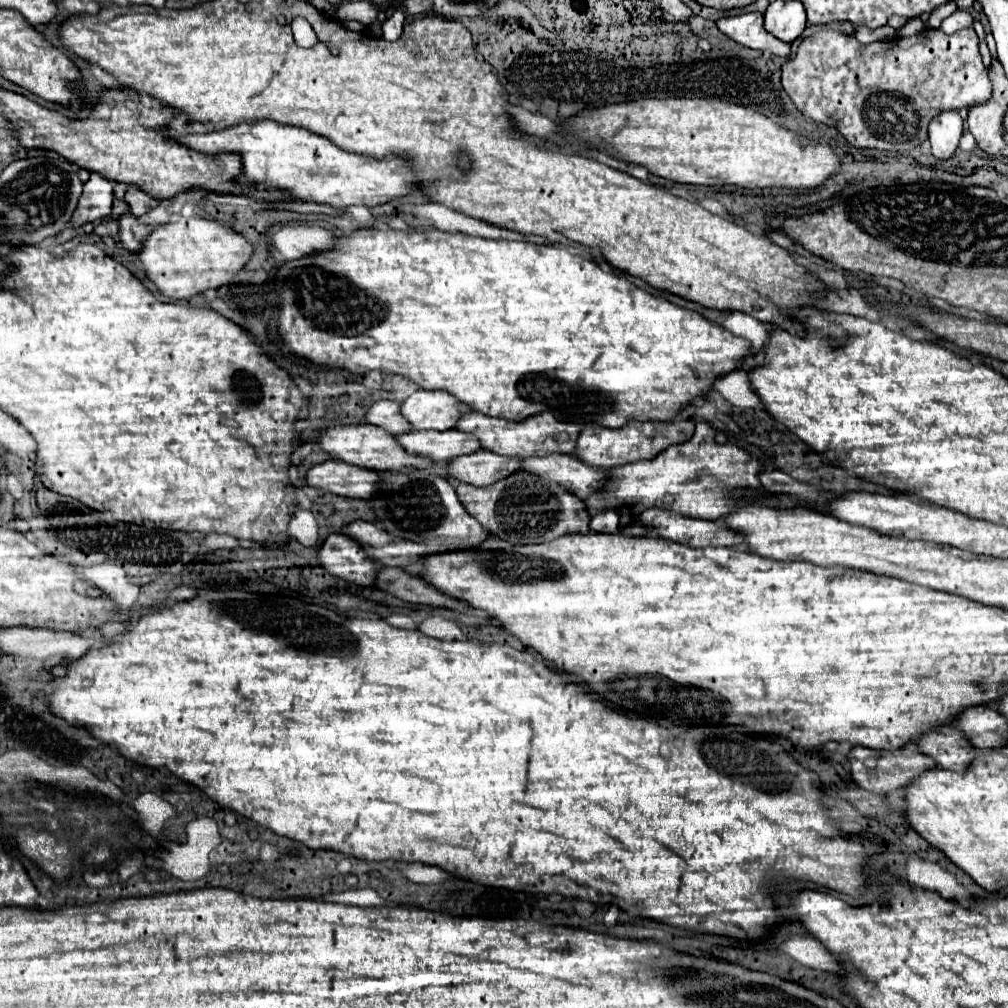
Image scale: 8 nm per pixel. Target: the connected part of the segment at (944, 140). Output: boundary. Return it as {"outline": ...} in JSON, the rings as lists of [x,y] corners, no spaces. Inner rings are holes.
{"outline":[[[945,111],[929,123],[931,151],[937,159],[949,159],[963,135],[963,117],[957,111]]]}

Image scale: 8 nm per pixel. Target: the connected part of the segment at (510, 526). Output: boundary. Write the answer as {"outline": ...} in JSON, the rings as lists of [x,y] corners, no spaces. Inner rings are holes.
{"outline":[[[513,473],[489,487],[473,487],[469,483],[459,483],[457,485],[457,495],[459,501],[463,503],[463,507],[493,535],[513,541],[513,543],[541,543],[545,539],[553,539],[553,537],[561,537],[565,533],[589,533],[589,513],[585,509],[585,503],[571,491],[563,489],[561,485],[557,485],[557,489],[553,485],[549,485],[549,481],[539,479],[531,473]]]}

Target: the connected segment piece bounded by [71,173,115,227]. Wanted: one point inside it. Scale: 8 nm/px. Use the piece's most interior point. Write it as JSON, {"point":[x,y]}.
{"point":[95,203]}

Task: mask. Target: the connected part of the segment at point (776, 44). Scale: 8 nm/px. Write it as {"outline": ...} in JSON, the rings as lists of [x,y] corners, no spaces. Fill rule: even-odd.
{"outline":[[[743,13],[735,17],[723,17],[717,21],[717,27],[721,33],[729,35],[733,41],[757,49],[757,51],[769,51],[777,57],[789,57],[791,45],[773,37],[765,25],[761,13]]]}

